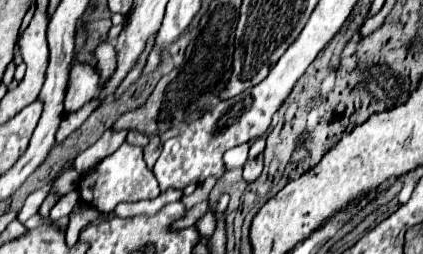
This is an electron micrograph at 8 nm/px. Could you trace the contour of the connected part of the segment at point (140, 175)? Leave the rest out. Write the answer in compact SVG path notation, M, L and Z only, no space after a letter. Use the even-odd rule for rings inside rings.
M123 143L113 155L105 157L93 171L89 171L85 177L77 183L77 193L81 201L89 203L91 207L111 213L117 203L121 201L141 201L141 199L155 199L161 189L155 181L155 175L147 169L143 161L143 149Z

